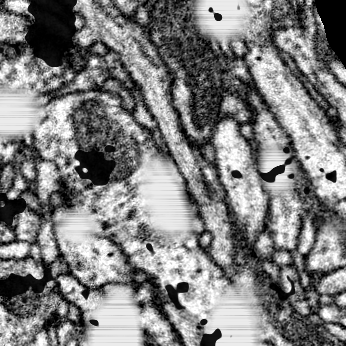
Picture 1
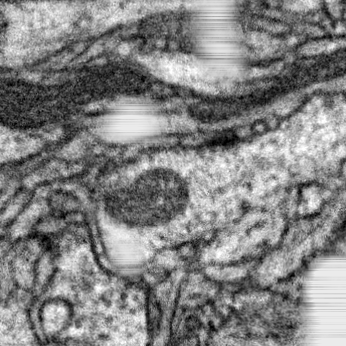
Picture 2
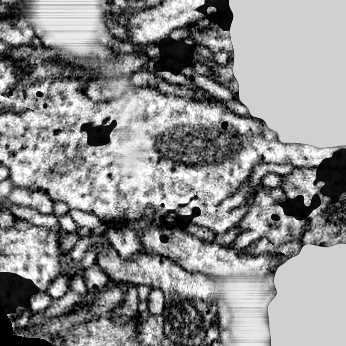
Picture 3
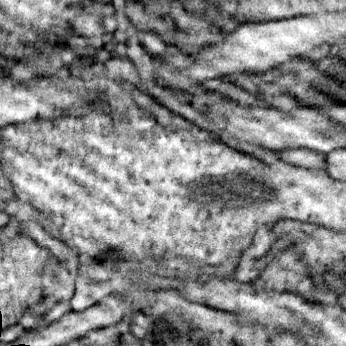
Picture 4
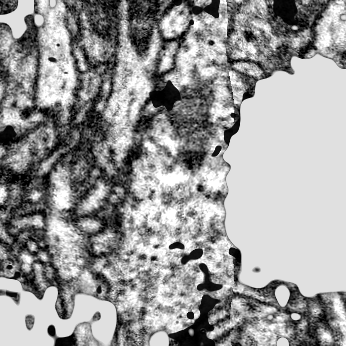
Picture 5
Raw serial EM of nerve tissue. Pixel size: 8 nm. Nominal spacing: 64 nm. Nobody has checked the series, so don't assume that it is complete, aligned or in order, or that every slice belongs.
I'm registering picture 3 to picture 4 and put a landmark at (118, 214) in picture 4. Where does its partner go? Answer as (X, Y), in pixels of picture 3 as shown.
(116, 184)

